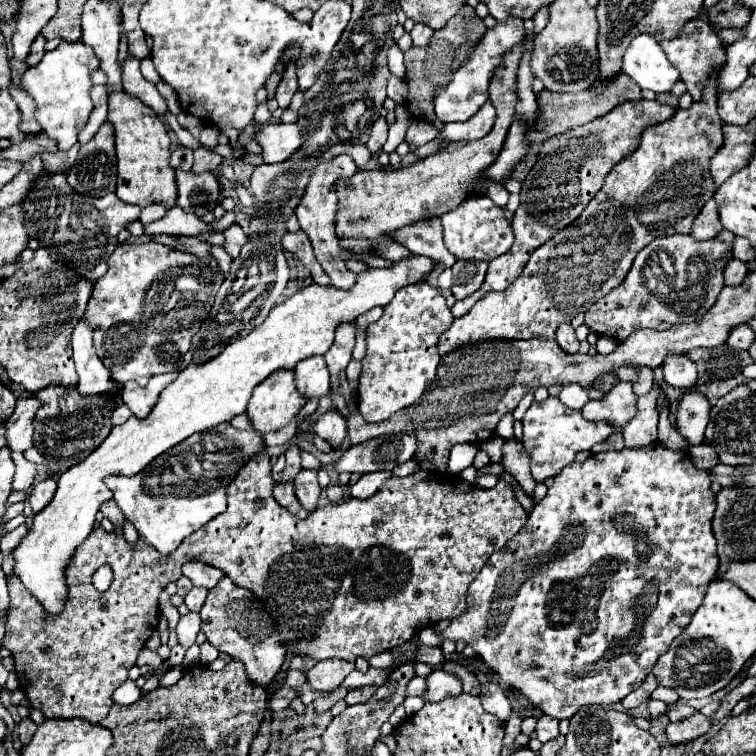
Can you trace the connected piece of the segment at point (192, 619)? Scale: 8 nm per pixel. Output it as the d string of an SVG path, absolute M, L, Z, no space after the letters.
M189 612L189 614L181 616L181 620L177 624L177 638L185 650L195 644L195 636L199 634L199 626L201 626L201 620L199 620L197 612Z

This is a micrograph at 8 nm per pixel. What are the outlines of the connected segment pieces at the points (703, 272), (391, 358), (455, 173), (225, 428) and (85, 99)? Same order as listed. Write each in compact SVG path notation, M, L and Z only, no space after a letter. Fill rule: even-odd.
M681 234L657 238L637 254L623 284L585 312L585 324L599 336L623 342L639 328L671 328L673 324L697 322L717 302L725 286L723 272L729 260L733 260L733 246L719 238L697 240Z
M411 284L401 288L385 306L383 316L367 328L367 354L359 380L357 410L367 422L383 422L391 414L415 404L435 380L439 366L437 340L453 324L451 308L439 288Z
M523 44L513 48L509 56L505 56L505 64L497 68L493 80L489 98L493 100L493 106L497 108L497 120L493 130L481 138L471 142L453 142L445 150L427 156L425 160L419 160L417 164L401 170L359 170L351 178L341 178L333 184L337 188L339 204L337 204L337 216L335 216L335 232L339 238L379 238L383 234L395 232L403 226L415 224L429 216L443 216L445 212L451 212L457 208L465 198L467 190L473 188L475 180L481 176L485 168L489 168L497 154L501 152L501 146L505 142L507 130L515 116L515 76L517 76L517 64L523 54Z
M219 424L217 428L211 428L211 432L193 434L187 440L183 440L181 444L177 444L177 448L171 448L169 452L163 452L161 456L157 456L157 460L153 460L153 468L145 468L135 476L105 476L105 484L113 492L113 498L115 498L117 506L123 510L125 518L131 520L133 526L137 528L139 536L143 536L143 540L147 540L161 554L169 554L189 534L193 534L195 530L205 526L217 514L225 512L225 508L227 508L227 492L225 490L227 490L229 482L237 476L237 472L245 464L245 460L249 460L253 454L257 454L263 446L265 444L257 432L241 432L241 430L233 428L231 424ZM203 460L217 460L217 464L213 464L207 470L203 466Z
M61 42L55 50L45 52L37 66L31 66L21 80L21 86L37 100L37 122L43 126L43 132L57 140L61 150L69 150L77 142L77 134L85 128L93 102L89 98L93 82L91 72L99 68L99 58L93 48L83 42Z

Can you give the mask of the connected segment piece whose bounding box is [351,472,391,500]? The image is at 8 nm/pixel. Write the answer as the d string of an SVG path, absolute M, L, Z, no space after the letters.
M371 472L371 474L363 474L361 480L357 484L351 486L351 496L357 500L365 500L369 496L373 496L377 492L377 488L389 478L389 472Z

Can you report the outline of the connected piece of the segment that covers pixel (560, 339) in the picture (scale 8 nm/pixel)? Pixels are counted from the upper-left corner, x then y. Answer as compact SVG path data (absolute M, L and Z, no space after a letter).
M569 322L561 324L561 328L557 328L555 340L557 340L557 344L559 344L567 354L577 354L577 350L579 350L579 340L577 340L577 336L575 336L575 328L573 328Z

